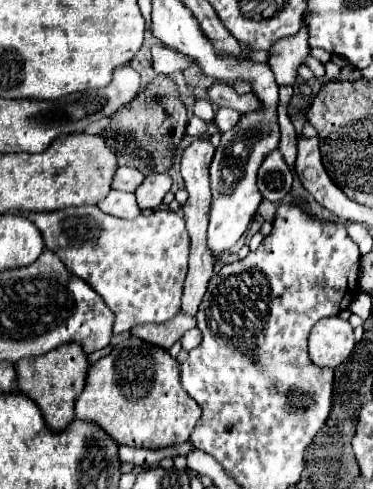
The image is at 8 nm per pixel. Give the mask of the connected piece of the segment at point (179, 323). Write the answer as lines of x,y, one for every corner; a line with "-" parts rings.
180,311
174,319
170,319
166,323
142,323
132,329
132,335
140,337
148,343
160,345
164,349
170,349
172,343
176,343
182,337
182,333
192,327
196,327
196,317
182,315
182,311

